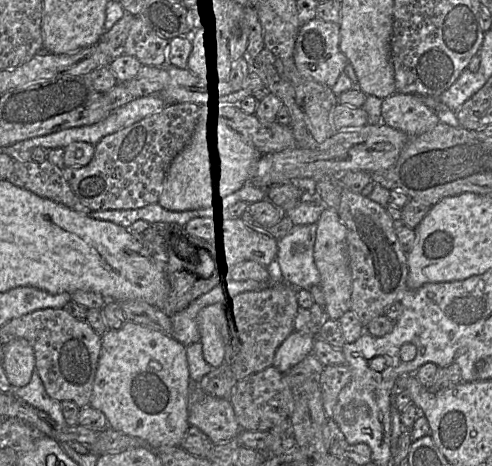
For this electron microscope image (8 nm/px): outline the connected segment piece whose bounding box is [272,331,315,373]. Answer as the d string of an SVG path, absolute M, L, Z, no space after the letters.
M294 331L277 349L273 367L287 373L293 366L312 354L315 337Z

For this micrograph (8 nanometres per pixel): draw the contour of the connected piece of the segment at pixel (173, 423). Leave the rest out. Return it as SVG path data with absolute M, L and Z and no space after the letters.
M125 321L119 329L107 329L101 336L101 350L89 406L105 415L109 428L140 438L153 450L180 447L189 427L187 398L192 384L184 345L170 335Z

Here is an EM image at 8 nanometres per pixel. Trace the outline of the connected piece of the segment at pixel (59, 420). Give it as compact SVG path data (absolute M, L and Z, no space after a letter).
M36 369L29 384L22 388L13 388L10 394L29 406L47 413L59 427L68 426L61 411L61 402L49 397Z

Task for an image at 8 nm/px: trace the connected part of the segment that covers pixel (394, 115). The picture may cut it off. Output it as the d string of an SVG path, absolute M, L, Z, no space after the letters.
M395 93L383 99L381 122L406 133L408 136L417 136L433 129L439 123L439 118L435 110L430 109L422 102L420 96Z

